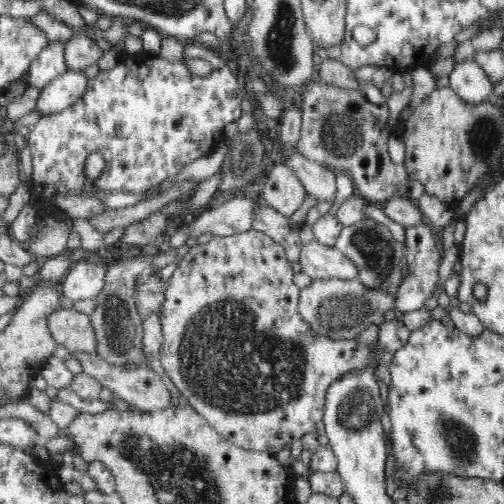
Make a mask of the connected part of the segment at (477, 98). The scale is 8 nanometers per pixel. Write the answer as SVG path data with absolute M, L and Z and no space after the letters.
M473 60L460 61L449 74L450 88L466 103L480 104L493 99L493 84Z

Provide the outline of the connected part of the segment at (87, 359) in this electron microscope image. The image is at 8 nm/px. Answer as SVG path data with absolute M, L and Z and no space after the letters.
M72 352L71 354L82 363L83 372L96 377L101 385L108 387L116 394L116 397L134 405L136 410L151 413L152 411L165 411L171 408L170 383L164 376L160 376L150 367L142 364L142 366L130 370L128 367L112 366L106 360L101 360L98 354L86 354L85 352Z

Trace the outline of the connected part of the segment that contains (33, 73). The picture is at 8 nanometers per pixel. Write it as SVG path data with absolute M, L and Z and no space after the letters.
M50 42L29 65L29 84L26 86L42 89L51 80L68 71L65 60L66 46L63 42Z

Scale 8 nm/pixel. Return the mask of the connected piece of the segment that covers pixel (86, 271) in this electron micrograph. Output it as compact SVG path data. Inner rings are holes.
M82 259L72 264L70 271L65 275L65 279L62 278L58 287L62 291L62 296L71 298L74 302L95 300L104 288L107 272L107 266Z

